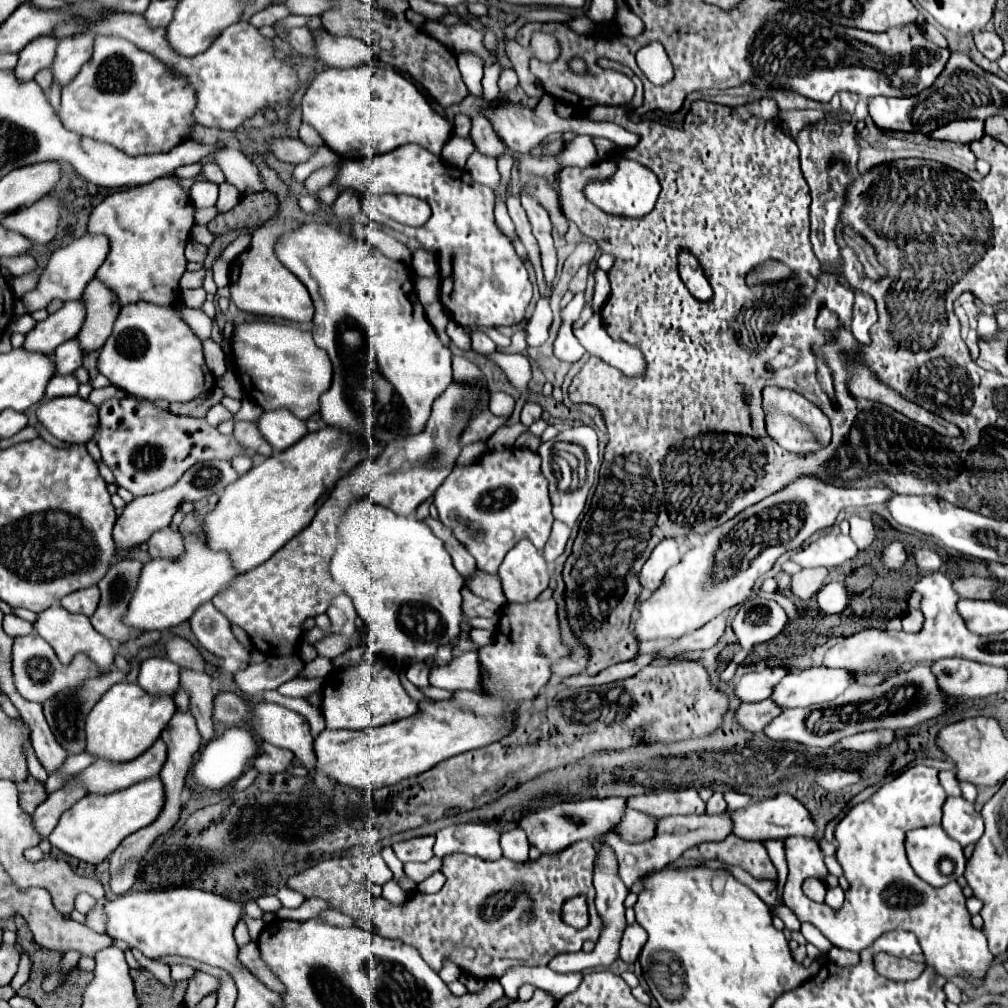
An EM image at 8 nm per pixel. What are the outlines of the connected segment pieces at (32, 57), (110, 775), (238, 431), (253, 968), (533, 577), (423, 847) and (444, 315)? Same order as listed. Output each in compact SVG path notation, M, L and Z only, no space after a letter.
M40 36L40 38L32 40L20 52L16 76L20 80L32 80L36 76L36 72L50 68L54 62L54 56L56 56L56 46L58 46L58 38L52 38L52 36Z
M158 738L152 748L148 748L144 754L130 762L110 762L104 758L98 758L92 766L88 766L84 774L84 786L88 786L88 792L104 794L104 792L116 792L124 790L136 782L142 782L146 778L152 778L160 774L160 768L166 762L166 744L162 738Z
M236 422L234 424L234 438L238 444L256 450L256 454L268 458L272 456L272 446L262 438L262 434L256 430L256 424L252 422Z
M250 942L246 946L240 948L240 962L260 980L264 982L268 988L272 988L274 992L278 994L284 994L284 984L270 972L270 968L266 966L266 962L262 960L260 956L260 948L258 948L258 942Z
M518 542L500 564L498 576L508 602L532 602L548 588L548 564L532 542Z
M422 836L398 842L392 848L402 862L428 862L434 856L432 846L434 846L434 836Z
M426 306L424 310L426 310L428 322L434 326L434 330L438 334L442 334L446 330L448 322L452 322L452 318L450 318L450 314L448 314L448 310L444 306Z

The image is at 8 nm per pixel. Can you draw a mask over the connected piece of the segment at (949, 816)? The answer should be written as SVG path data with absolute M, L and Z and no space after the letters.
M946 798L942 810L942 828L952 840L960 842L962 846L976 844L980 840L984 834L984 822L970 802L964 798Z

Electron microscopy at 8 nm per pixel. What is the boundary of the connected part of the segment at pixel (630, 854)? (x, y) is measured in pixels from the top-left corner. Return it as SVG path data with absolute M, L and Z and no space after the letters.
M720 812L716 816L710 816L710 814L692 814L692 816L666 816L666 818L660 818L656 822L656 832L650 840L644 840L644 842L624 842L620 838L620 834L616 834L614 830L606 832L600 836L600 842L604 842L606 846L610 846L616 854L616 860L618 860L618 876L620 880L630 888L636 880L640 880L642 876L650 874L652 870L656 868L664 868L668 866L670 862L678 860L684 850L692 848L692 846L698 846L698 844L704 844L704 842L716 842L716 840L724 840L728 834L732 834L732 818L728 812Z

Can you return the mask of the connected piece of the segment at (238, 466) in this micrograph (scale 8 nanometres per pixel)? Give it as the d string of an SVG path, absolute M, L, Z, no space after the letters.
M238 454L238 456L234 456L230 462L232 462L234 470L236 470L240 476L246 474L246 472L252 468L252 458L246 456L246 454Z

